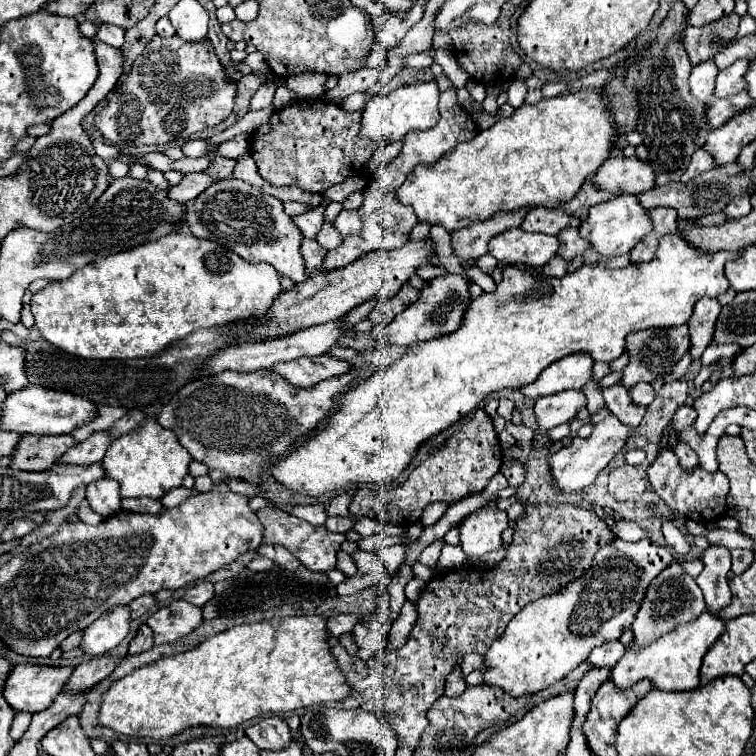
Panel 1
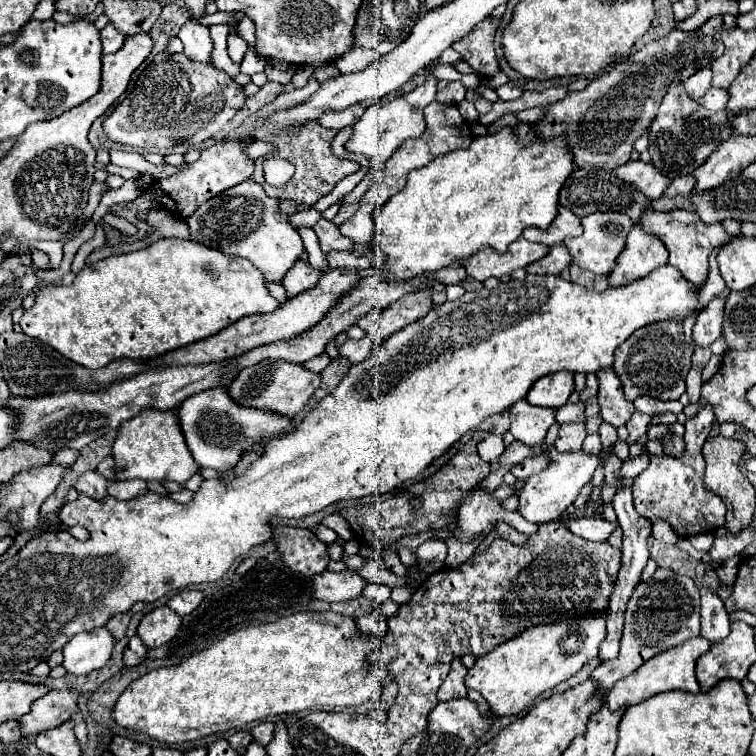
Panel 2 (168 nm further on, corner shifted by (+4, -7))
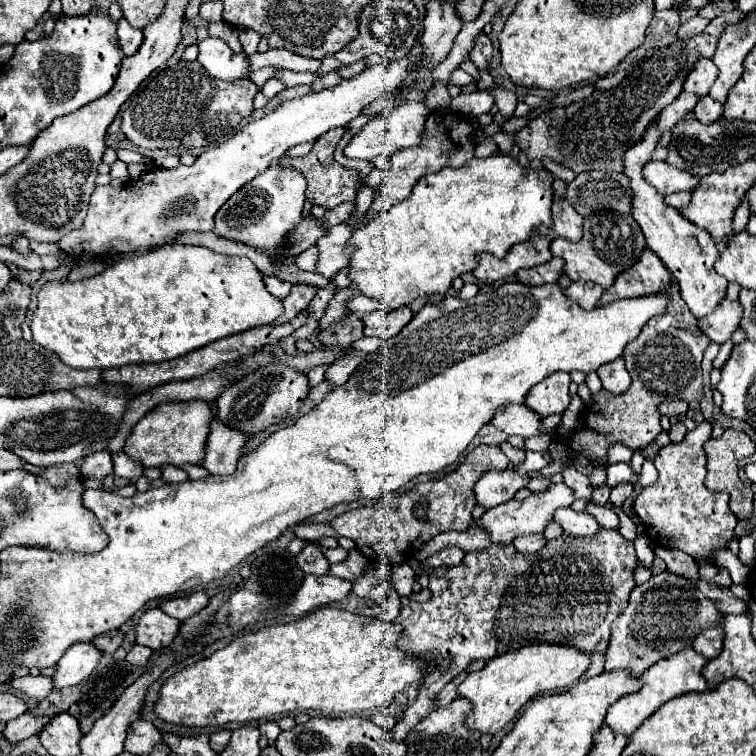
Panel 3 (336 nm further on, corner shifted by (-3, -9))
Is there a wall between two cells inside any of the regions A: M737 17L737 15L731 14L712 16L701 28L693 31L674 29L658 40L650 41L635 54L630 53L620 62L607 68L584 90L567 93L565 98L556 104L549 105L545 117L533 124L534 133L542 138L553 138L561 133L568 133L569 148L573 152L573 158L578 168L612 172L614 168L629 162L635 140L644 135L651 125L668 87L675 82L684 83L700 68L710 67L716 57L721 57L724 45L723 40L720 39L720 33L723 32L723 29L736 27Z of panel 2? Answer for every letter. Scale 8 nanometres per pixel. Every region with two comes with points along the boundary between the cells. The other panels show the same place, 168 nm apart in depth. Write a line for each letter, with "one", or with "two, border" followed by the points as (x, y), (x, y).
A: one

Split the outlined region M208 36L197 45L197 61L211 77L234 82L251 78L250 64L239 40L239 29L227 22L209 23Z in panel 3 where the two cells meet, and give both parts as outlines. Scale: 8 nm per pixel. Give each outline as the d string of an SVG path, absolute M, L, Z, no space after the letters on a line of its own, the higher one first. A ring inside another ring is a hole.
M224 21L209 23L207 27L210 36L224 40L234 52L239 53L243 51L242 45L240 45L239 29L237 29L237 27Z
M212 36L197 46L197 61L211 77L230 82L251 78L250 64L244 51L234 52L224 40Z

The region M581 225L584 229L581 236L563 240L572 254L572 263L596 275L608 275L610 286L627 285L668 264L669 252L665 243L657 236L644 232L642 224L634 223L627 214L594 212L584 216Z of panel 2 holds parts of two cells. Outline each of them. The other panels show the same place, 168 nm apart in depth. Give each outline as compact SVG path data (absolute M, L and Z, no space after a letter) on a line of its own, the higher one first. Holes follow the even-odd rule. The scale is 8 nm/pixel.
M594 212L584 216L581 225L584 229L581 236L563 240L568 252L572 254L572 263L596 275L609 275L618 264L617 260L626 246L626 238L634 222L627 214L621 212Z
M636 222L627 235L618 264L608 275L610 286L623 286L644 278L655 268L668 264L668 258L665 243L657 236L644 232L642 224Z

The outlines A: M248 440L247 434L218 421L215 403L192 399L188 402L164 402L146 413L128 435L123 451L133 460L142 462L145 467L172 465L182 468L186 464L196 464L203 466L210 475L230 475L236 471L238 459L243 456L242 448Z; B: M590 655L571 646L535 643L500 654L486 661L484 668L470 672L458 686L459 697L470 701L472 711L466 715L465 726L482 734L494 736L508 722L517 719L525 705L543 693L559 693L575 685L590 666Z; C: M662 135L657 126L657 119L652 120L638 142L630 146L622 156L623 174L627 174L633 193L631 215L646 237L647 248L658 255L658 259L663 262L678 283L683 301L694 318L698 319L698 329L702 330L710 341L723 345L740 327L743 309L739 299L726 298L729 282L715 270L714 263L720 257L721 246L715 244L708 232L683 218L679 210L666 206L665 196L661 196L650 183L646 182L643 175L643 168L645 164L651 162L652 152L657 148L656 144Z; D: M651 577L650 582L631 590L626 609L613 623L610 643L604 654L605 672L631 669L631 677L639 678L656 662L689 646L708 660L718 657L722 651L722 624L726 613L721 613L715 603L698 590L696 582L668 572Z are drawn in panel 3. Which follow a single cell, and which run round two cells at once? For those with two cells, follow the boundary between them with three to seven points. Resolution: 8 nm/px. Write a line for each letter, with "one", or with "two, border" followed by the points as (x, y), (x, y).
A: two, border (216, 419), (210, 423), (201, 464)
B: one
C: two, border (725, 296), (710, 313), (698, 319)
D: two, border (721, 613), (718, 617), (718, 622), (713, 626), (705, 628), (691, 642), (690, 646)

